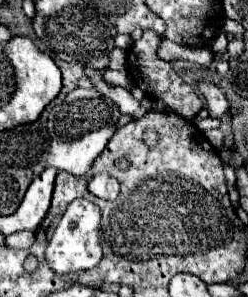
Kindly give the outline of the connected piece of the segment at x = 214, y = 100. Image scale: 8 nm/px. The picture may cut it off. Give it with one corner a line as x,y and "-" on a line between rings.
201,83
199,89
201,89
203,95
205,95
207,111
209,111
211,117
219,119
219,117
223,117
225,113
229,113
229,101
225,99
225,95
221,93
219,87
215,87
215,85
211,85
211,83

